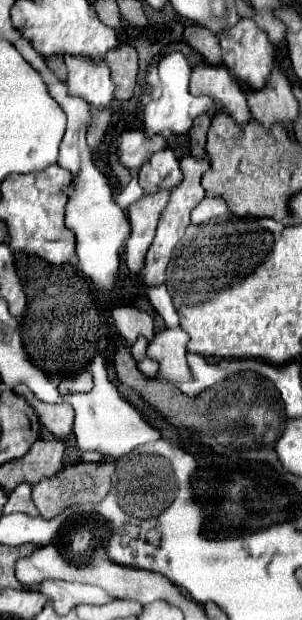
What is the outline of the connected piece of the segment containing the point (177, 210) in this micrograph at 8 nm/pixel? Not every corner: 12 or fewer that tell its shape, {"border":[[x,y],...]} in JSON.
{"border":[[184,157],[184,181],[170,193],[148,251],[146,287],[165,282],[170,253],[206,197],[208,161]]}

